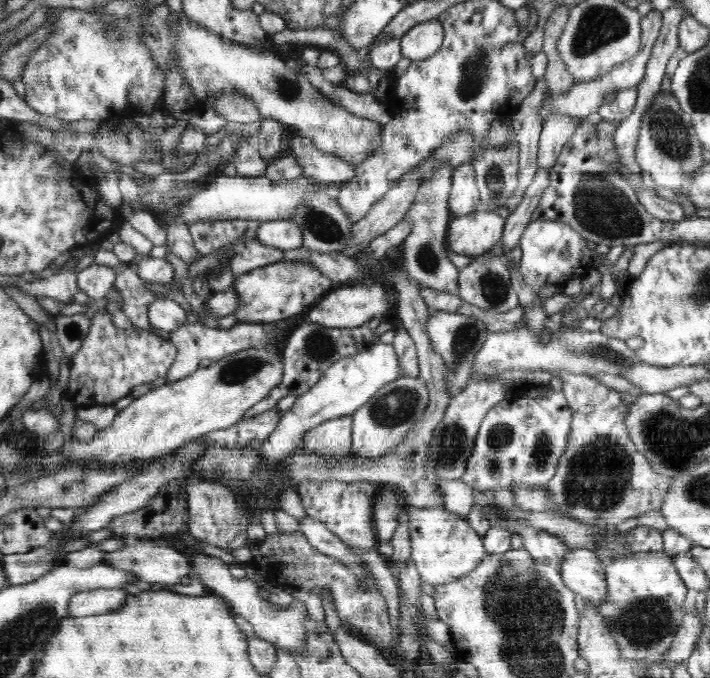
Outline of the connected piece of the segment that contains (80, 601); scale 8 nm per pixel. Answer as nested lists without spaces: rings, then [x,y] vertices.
[[[122,588],[82,591],[71,596],[67,613],[70,617],[82,617],[115,611],[128,595]]]

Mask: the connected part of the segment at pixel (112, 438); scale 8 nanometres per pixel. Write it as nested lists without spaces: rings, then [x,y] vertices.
[[[249,348],[227,354],[182,380],[168,382],[133,399],[126,409],[119,412],[114,423],[100,430],[92,441],[82,443],[68,437],[59,452],[70,458],[70,464],[96,460],[120,467],[132,465],[132,462],[162,458],[205,434],[238,424],[252,406],[280,386],[282,376],[282,354],[274,349]]]

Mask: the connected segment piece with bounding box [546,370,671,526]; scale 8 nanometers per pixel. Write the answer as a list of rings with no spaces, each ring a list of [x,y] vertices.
[[[567,370],[551,376],[562,379],[562,391],[573,413],[566,451],[560,458],[555,478],[546,488],[558,509],[564,516],[570,515],[582,523],[600,522],[610,526],[648,511],[660,511],[671,488],[671,479],[656,474],[636,449],[625,424],[629,404],[618,391],[606,387],[595,376],[570,374]]]

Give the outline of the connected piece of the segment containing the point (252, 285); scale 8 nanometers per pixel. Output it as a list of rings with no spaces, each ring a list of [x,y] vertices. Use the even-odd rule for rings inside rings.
[[[282,261],[262,266],[236,278],[231,288],[238,293],[240,308],[234,312],[232,321],[274,323],[284,321],[302,312],[306,306],[318,302],[337,284],[324,276],[312,263]]]

